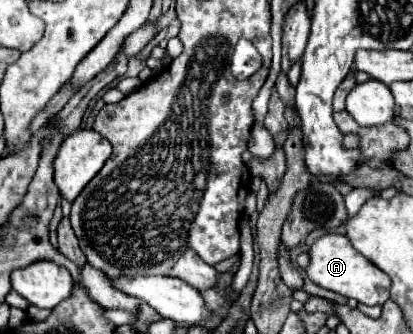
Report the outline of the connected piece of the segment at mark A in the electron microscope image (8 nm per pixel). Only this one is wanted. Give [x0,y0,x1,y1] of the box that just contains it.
[306,233,390,305]

